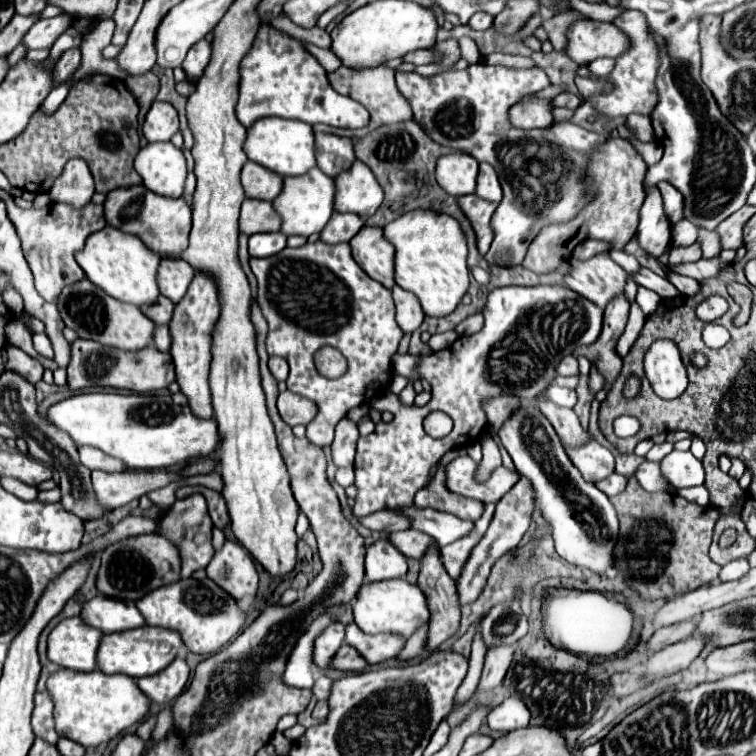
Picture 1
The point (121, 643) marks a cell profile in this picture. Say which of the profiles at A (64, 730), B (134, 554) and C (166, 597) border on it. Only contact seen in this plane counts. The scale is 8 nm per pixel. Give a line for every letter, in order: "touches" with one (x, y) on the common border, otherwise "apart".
A: touches (116, 673)
B: apart
C: touches (169, 628)

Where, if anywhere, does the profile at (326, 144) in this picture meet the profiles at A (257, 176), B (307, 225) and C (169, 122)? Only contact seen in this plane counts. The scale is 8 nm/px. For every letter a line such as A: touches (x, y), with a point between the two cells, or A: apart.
A: apart
B: touches (324, 172)
C: apart

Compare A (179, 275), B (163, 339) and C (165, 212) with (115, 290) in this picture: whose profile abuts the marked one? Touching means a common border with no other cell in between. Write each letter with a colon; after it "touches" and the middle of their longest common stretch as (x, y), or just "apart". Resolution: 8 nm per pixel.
A: touches (157, 277)
B: apart
C: touches (135, 236)

